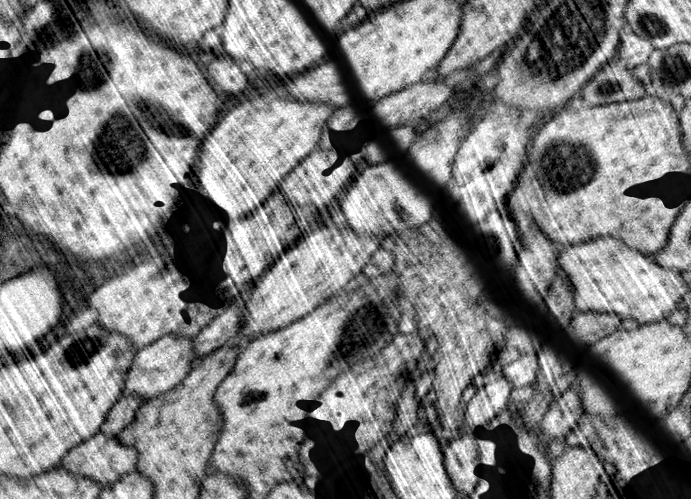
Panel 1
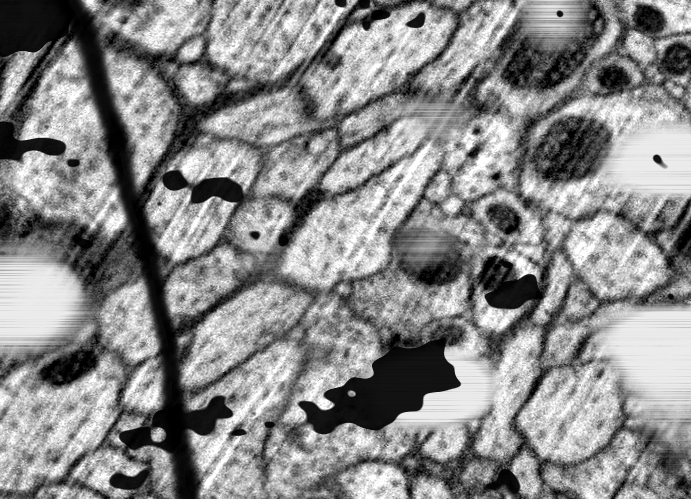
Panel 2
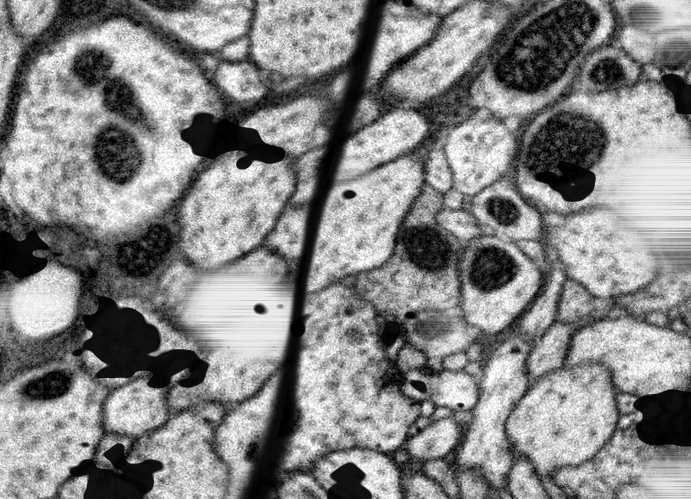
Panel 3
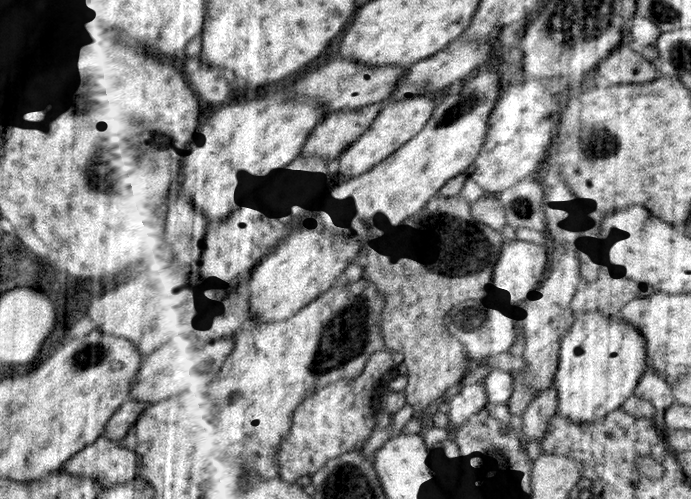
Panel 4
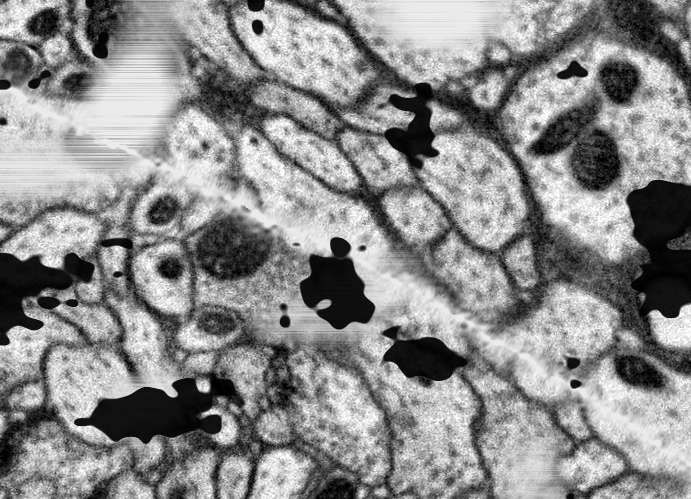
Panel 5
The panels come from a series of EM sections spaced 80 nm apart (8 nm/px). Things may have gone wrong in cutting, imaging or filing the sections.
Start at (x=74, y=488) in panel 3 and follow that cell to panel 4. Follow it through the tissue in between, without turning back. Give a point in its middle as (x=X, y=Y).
(x=106, y=460)

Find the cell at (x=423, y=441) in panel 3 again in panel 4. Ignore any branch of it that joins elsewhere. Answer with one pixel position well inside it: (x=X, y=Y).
(x=469, y=401)

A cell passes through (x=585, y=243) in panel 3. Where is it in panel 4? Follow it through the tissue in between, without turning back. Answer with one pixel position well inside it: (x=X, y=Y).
(x=636, y=246)

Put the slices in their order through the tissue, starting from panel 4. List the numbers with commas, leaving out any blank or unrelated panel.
4, 1, 5, 2, 3

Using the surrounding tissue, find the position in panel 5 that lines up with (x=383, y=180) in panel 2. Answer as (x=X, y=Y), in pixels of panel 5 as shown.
(x=299, y=180)

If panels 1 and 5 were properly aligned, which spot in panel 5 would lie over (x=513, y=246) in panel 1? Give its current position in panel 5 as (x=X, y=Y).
(x=134, y=211)

